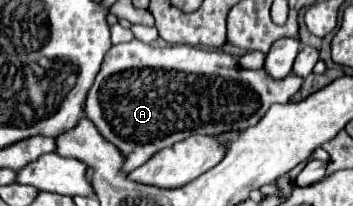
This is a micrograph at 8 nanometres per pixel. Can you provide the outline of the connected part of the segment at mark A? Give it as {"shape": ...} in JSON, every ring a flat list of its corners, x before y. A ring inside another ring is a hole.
{"shape":[[139,40,111,46,99,76,85,100,85,116,97,126,99,134,111,144,119,146,119,152,127,156,123,172,131,172,145,164,155,152,173,146,175,142,191,134,221,134,227,130,247,130,255,126,273,104,285,104,301,88,303,80,289,74,283,80,273,80,265,70,243,70,237,66,237,58,219,50,201,50,195,46,149,46]]}

